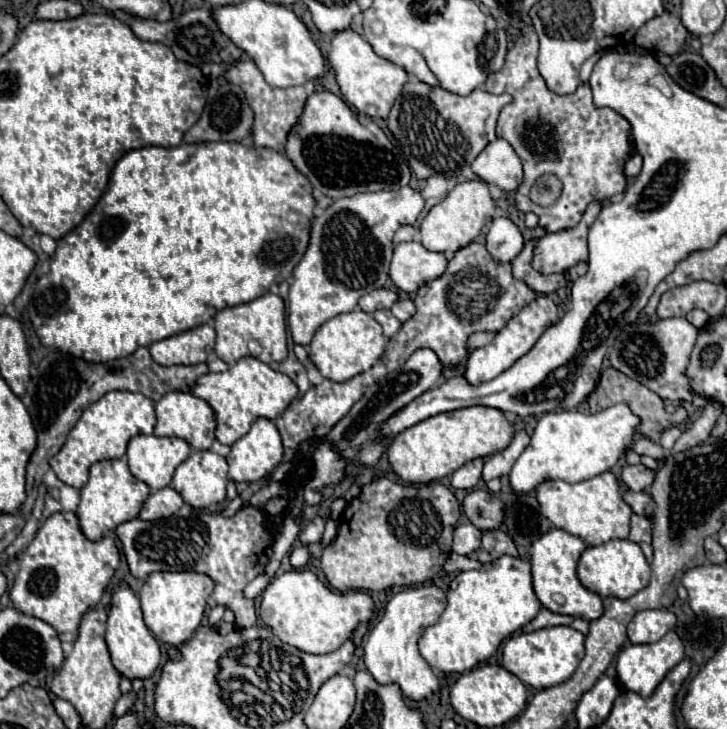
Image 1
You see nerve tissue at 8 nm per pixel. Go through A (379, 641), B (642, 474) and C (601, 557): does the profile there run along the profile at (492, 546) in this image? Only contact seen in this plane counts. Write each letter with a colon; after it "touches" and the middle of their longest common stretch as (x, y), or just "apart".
A: apart
B: apart
C: apart

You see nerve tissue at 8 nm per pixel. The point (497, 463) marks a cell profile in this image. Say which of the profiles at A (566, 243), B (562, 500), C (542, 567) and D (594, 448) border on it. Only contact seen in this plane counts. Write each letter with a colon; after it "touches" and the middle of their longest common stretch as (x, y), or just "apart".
A: apart
B: apart
C: apart
D: touches (521, 453)

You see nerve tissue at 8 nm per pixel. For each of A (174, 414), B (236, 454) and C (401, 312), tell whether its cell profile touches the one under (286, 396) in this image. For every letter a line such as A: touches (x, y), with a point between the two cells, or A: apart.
A: touches (211, 409)
B: touches (250, 427)
C: apart

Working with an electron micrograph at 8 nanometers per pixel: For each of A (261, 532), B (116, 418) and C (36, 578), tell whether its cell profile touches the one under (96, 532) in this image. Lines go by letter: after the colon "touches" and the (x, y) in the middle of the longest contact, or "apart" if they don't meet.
A: touches (124, 521)
B: touches (94, 463)
C: touches (83, 533)

